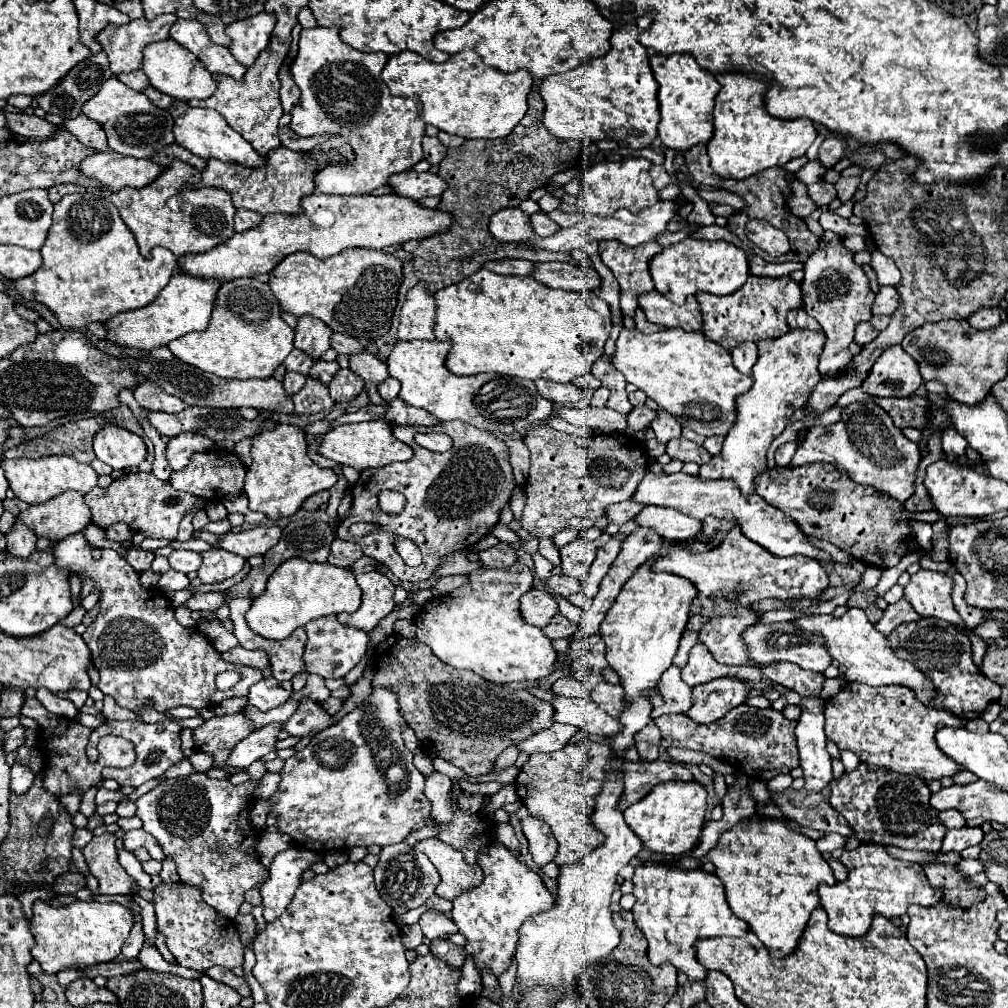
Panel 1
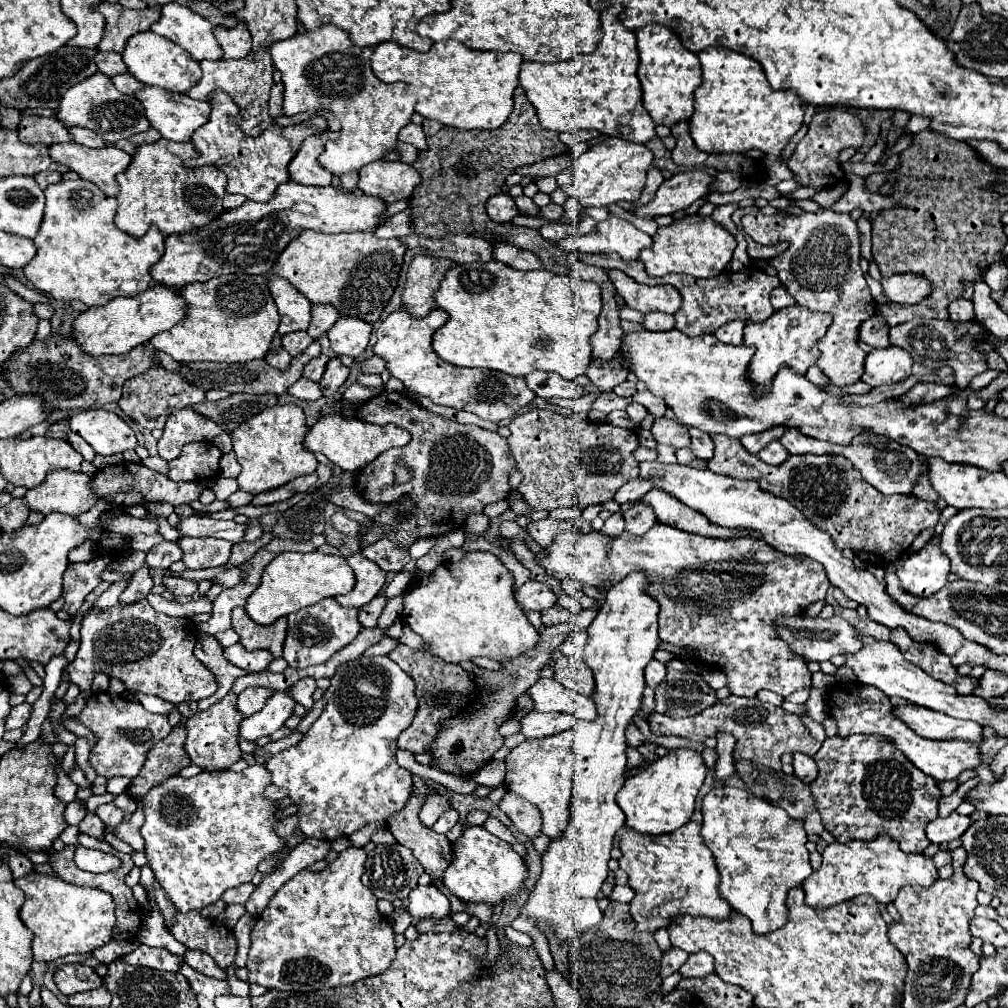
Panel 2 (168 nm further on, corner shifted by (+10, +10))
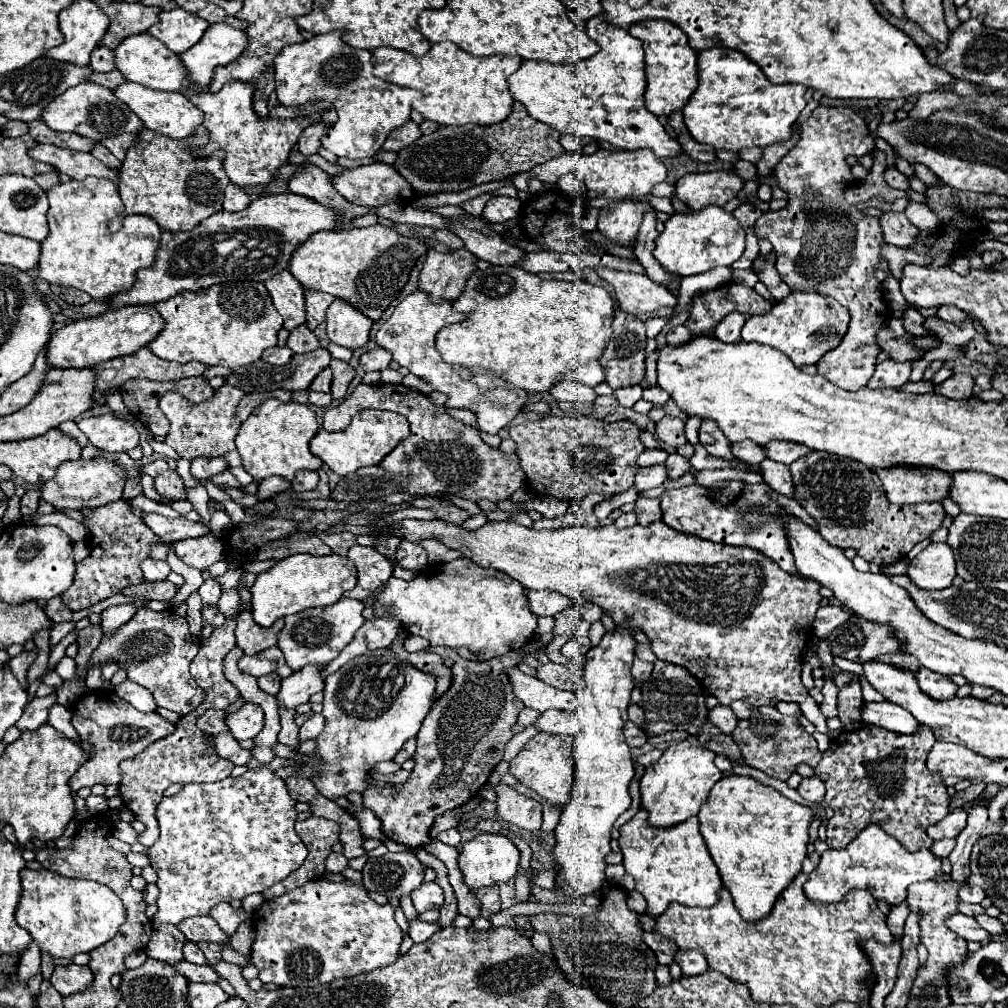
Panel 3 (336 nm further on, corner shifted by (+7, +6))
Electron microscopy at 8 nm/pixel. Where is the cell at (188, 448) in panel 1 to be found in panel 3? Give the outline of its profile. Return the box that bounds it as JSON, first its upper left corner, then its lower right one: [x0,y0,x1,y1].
[159,383,245,461]

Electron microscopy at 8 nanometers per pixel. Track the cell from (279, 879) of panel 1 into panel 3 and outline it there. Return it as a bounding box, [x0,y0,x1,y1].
[327,853,349,873]

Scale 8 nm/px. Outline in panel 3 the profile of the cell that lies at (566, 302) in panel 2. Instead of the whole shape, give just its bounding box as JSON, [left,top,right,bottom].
[437,265,613,393]

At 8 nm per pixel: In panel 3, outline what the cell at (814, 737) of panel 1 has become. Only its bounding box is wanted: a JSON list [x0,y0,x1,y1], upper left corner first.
[797,777,825,805]

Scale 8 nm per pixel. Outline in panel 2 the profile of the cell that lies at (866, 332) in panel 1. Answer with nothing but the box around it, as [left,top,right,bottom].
[860,317,888,347]

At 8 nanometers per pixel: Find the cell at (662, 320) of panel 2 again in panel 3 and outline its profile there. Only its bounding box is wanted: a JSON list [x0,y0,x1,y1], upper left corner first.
[667,325,693,345]

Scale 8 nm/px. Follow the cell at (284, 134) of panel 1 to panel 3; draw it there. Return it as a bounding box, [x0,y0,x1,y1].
[297,123,329,157]

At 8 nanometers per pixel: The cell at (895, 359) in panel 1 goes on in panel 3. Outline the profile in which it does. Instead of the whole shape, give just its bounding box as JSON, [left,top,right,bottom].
[869,359,911,389]

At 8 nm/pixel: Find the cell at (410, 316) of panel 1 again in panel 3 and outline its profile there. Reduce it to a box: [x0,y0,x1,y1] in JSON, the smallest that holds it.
[419,249,475,301]

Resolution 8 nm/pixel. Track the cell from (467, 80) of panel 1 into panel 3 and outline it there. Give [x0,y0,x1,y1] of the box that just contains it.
[371,41,519,125]

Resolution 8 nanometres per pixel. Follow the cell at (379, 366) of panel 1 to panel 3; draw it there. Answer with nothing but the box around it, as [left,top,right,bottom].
[327,299,373,351]

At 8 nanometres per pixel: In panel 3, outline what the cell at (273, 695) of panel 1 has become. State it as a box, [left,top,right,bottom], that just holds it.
[227,703,263,741]

